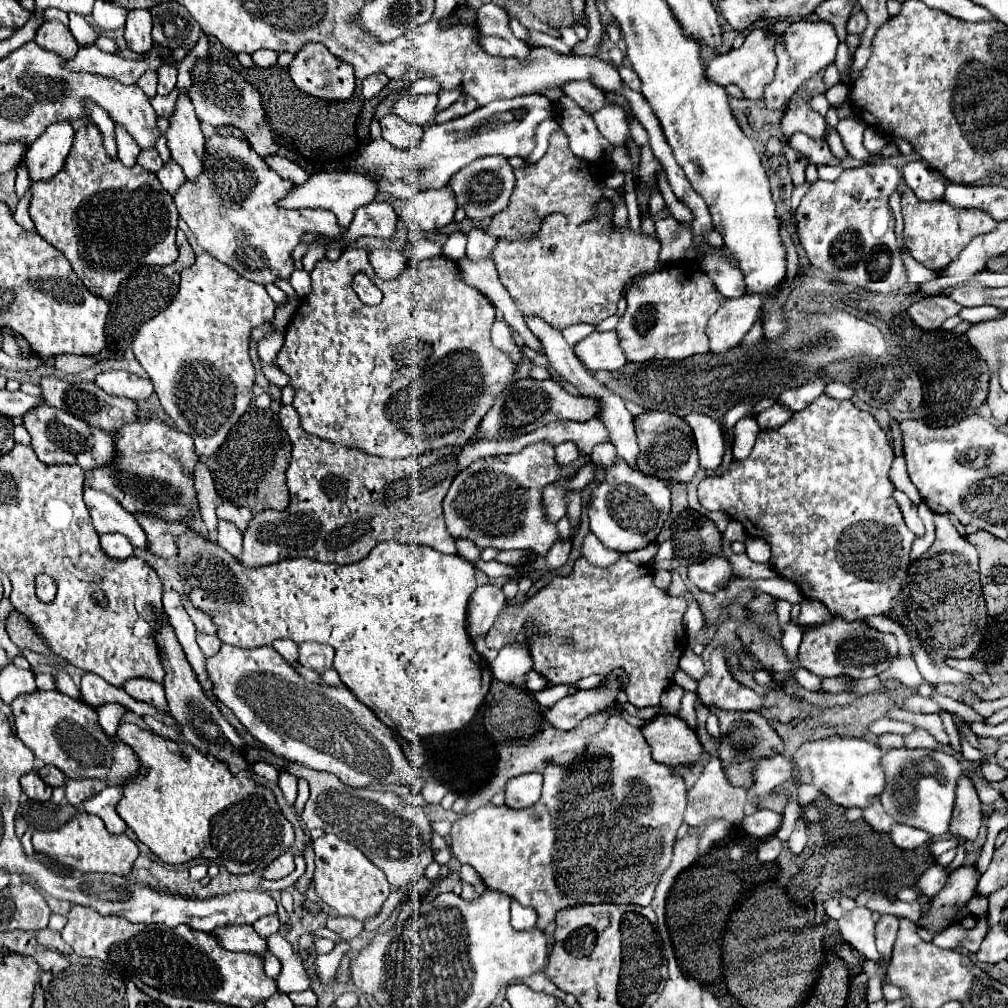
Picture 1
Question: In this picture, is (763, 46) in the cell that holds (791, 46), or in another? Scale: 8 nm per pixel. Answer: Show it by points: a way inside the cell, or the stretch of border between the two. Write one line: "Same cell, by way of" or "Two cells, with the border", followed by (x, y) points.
Two cells, with the border (763, 99), (766, 86), (771, 82), (771, 79), (775, 78), (777, 68), (775, 47), (781, 43), (783, 33)

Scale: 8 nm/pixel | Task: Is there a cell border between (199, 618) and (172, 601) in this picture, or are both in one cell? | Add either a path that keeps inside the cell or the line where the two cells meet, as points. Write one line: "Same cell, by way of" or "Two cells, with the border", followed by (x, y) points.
Two cells, with the border (182, 595), (184, 606), (198, 634)

